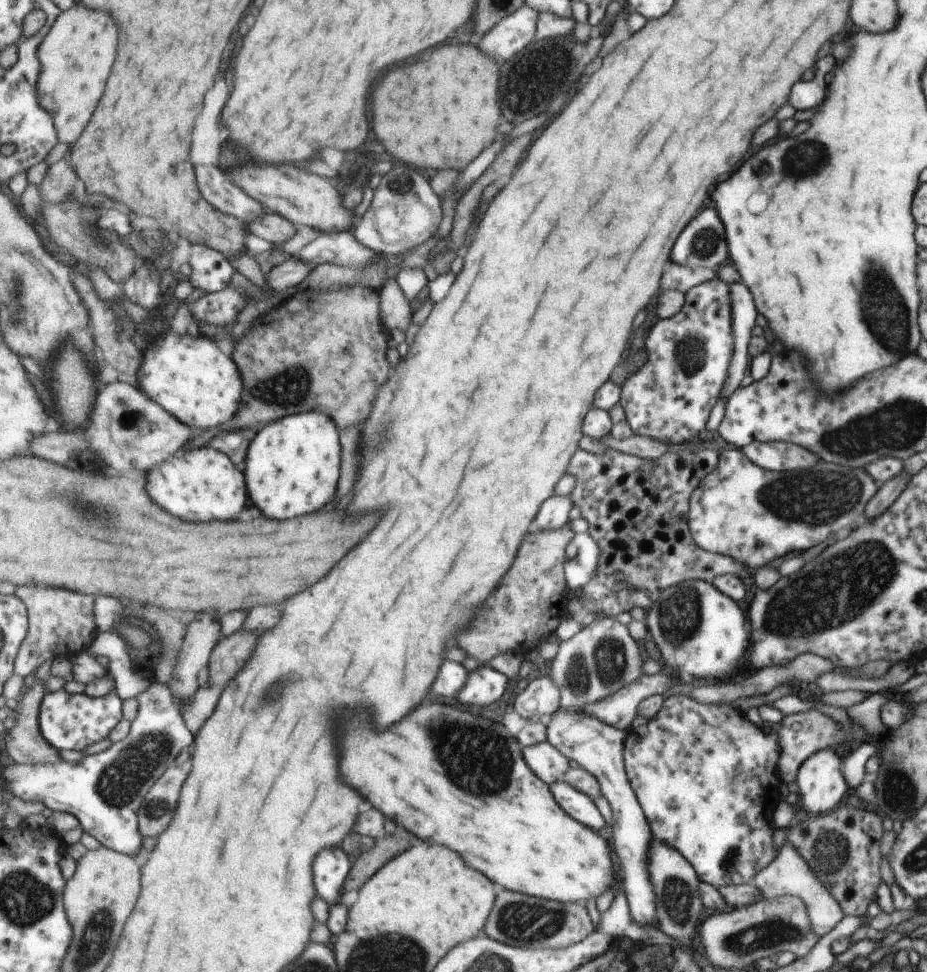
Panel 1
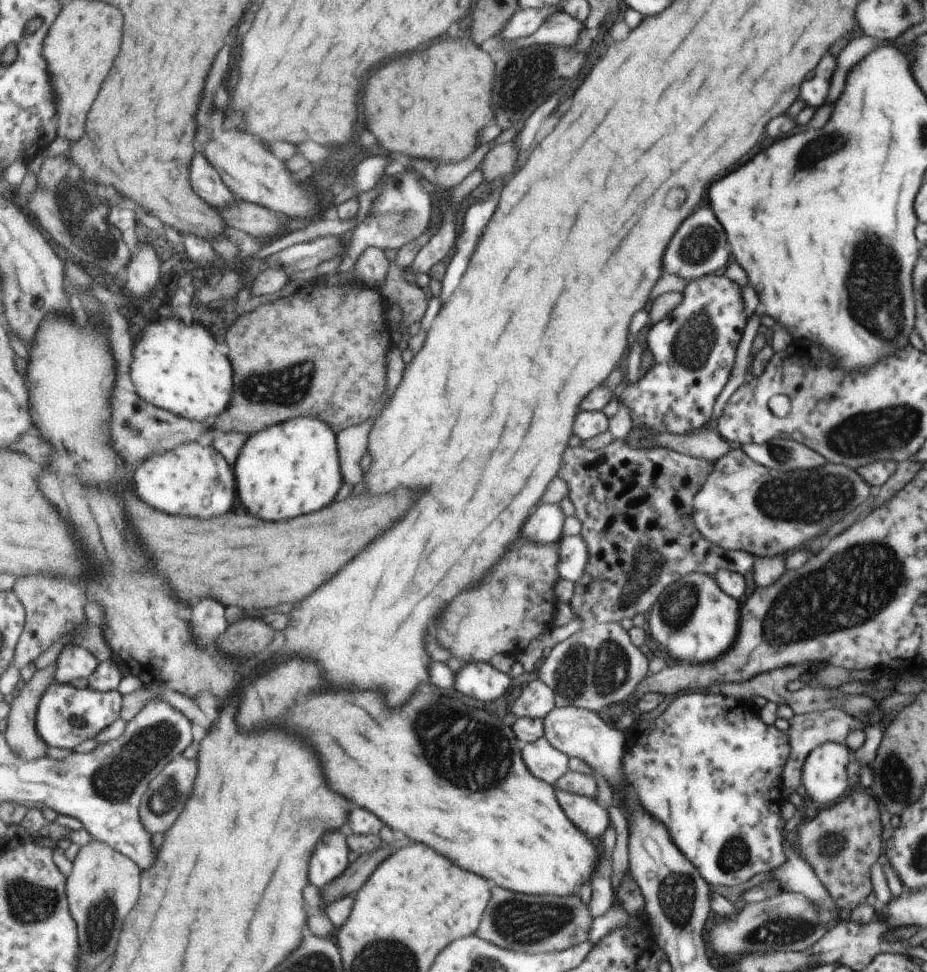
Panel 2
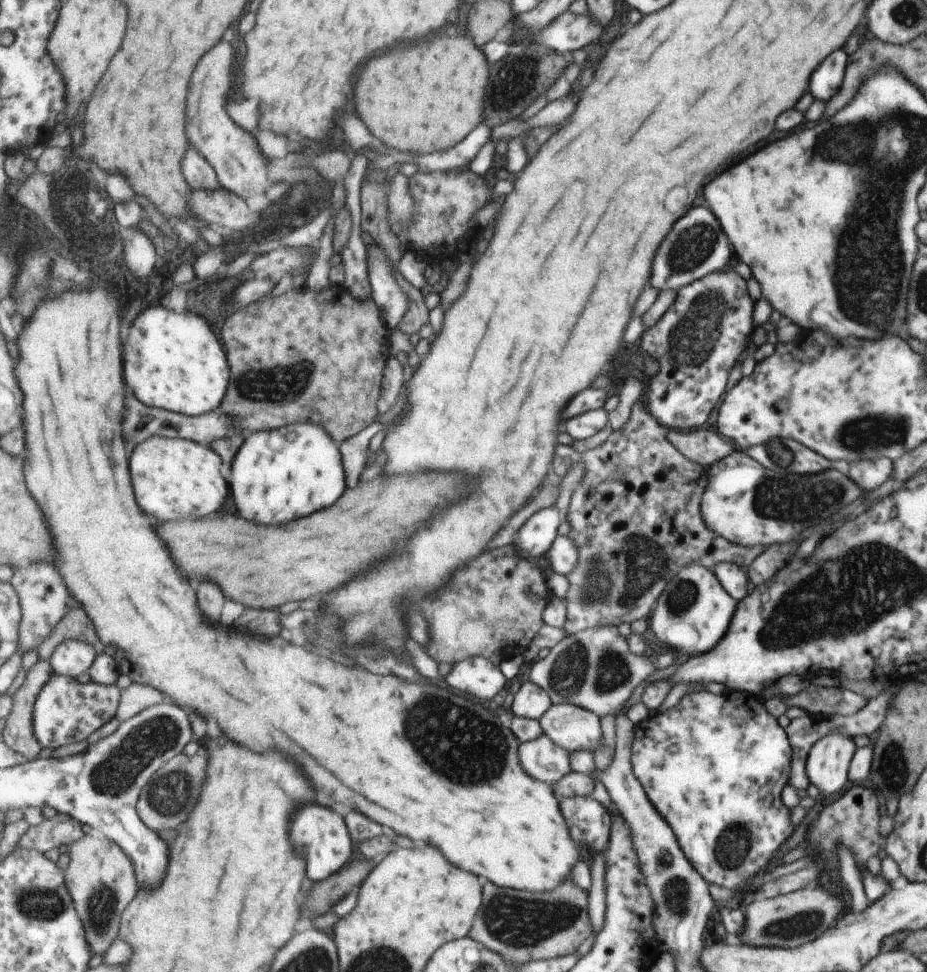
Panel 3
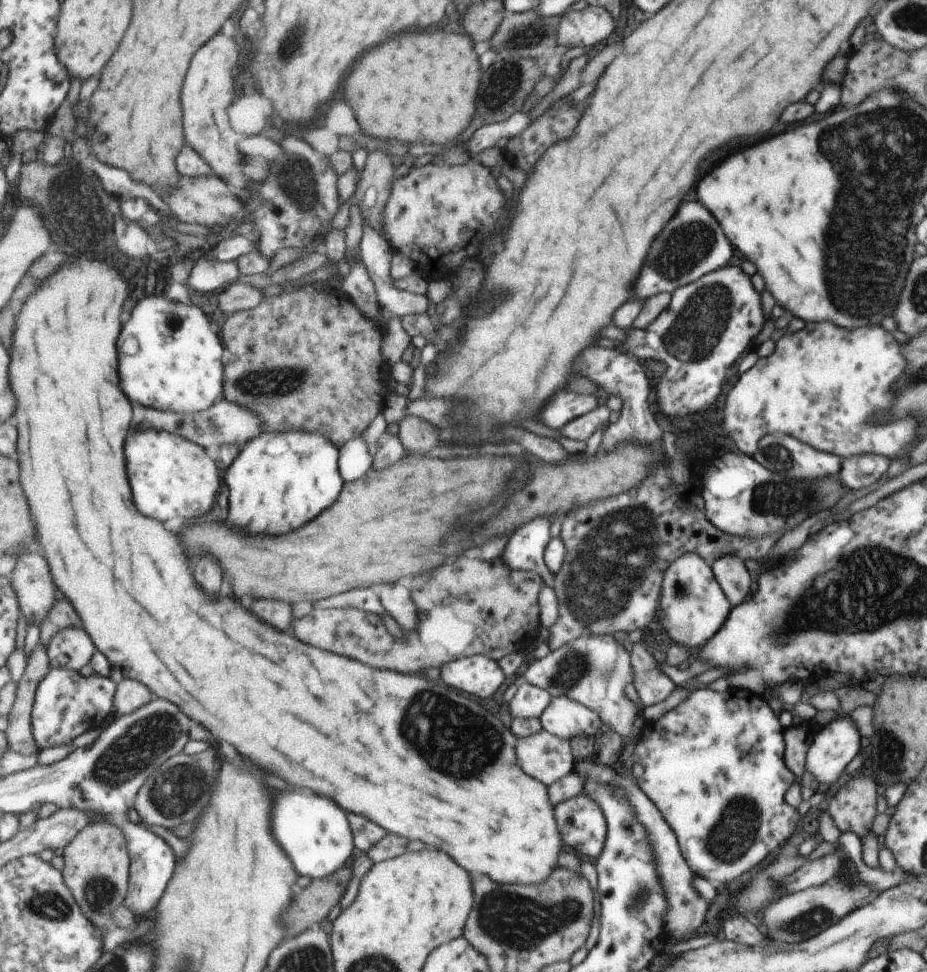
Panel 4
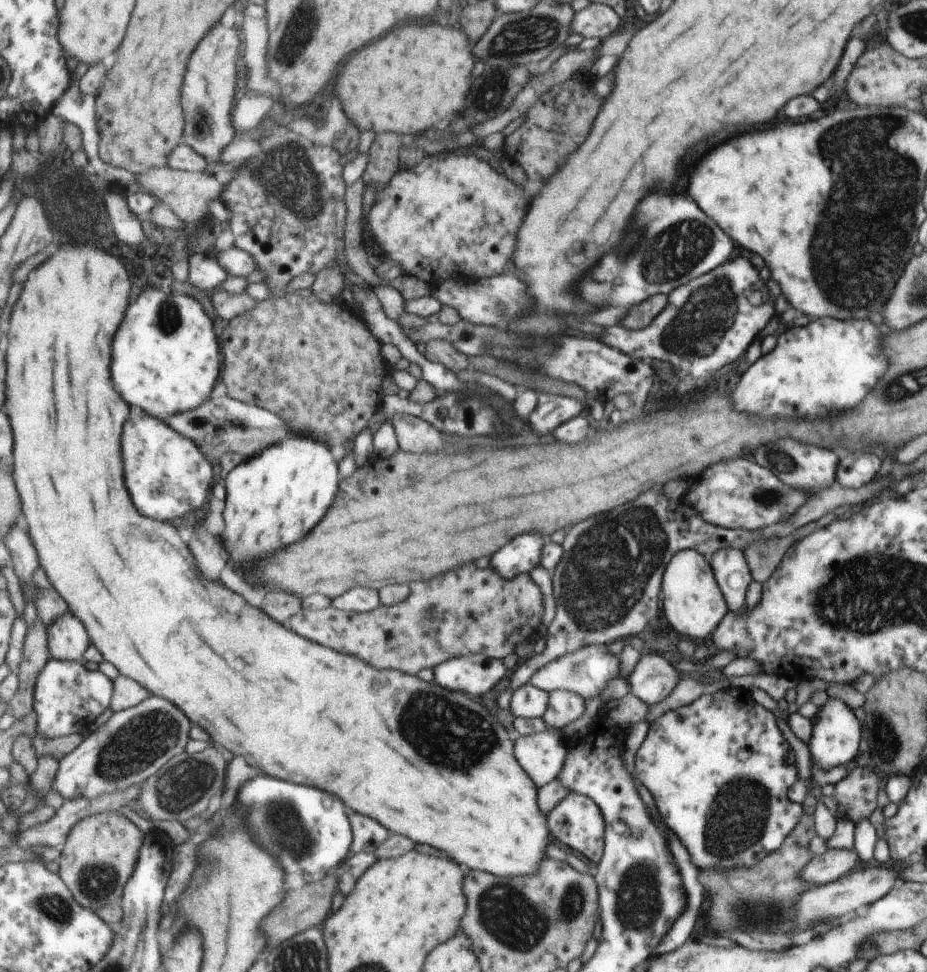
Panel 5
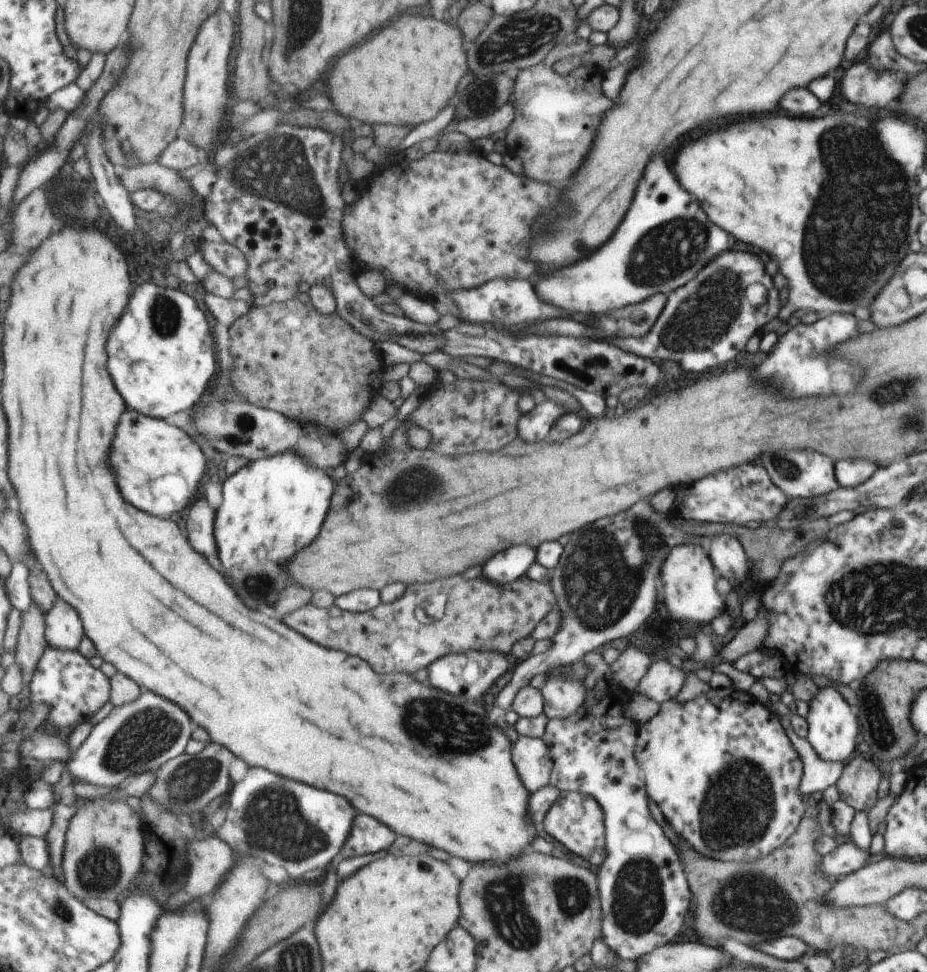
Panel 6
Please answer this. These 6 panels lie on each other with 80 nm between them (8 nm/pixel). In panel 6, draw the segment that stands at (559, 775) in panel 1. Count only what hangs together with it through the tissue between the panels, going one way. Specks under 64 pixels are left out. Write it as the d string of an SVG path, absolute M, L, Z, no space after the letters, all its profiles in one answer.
M519 736L513 744L512 759L531 794L550 784L554 762L543 738Z

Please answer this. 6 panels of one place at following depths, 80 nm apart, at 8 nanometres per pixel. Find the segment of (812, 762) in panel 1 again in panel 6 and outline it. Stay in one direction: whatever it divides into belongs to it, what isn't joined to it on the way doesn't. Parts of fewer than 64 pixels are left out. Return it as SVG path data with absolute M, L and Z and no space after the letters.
M829 685L816 690L807 704L809 710L804 718L806 720L806 735L804 738L807 739L820 759L845 764L845 760L853 752L855 736L857 736L857 720L851 714L847 702L837 694L835 688L831 688L831 685Z

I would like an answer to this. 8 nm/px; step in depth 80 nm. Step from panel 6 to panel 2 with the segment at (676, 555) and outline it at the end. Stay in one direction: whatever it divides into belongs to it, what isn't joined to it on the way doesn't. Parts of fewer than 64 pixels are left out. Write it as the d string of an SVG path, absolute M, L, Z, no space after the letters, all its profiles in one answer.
M698 572L684 574L668 585L645 620L649 637L664 646L671 658L688 663L702 663L720 657L739 636L737 602L725 594L708 574Z

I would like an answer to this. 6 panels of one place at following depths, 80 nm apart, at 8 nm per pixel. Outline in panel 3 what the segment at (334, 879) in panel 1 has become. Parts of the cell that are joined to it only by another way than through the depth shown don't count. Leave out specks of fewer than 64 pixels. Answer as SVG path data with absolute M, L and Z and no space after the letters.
M307 804L293 816L293 826L289 826L289 836L293 838L293 846L299 854L299 844L303 846L305 858L309 862L309 878L329 881L331 876L339 873L344 868L353 854L354 844L349 834L349 828L345 824L345 818L327 806L319 804Z

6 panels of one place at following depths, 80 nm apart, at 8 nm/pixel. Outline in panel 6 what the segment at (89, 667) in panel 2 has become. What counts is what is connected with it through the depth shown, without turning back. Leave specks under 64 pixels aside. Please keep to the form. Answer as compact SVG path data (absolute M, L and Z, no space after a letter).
M57 597L45 614L46 637L51 647L66 651L79 651L80 642L86 635L80 614L64 598Z

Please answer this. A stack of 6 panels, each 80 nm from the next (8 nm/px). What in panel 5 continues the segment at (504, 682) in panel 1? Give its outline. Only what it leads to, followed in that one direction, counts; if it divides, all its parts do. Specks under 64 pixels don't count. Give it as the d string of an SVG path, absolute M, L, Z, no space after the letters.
M472 654L443 661L433 668L433 672L435 682L441 686L472 697L487 694L503 676L507 676L507 666L503 659Z

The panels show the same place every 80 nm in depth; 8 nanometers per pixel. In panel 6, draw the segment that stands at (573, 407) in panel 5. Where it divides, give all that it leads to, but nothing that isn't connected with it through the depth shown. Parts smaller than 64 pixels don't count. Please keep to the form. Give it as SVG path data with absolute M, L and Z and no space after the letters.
M543 402L533 412L525 414L519 422L519 436L527 442L539 442L545 440L545 436L551 432L553 422L557 422L557 416L563 414L563 408L559 408L555 402Z

